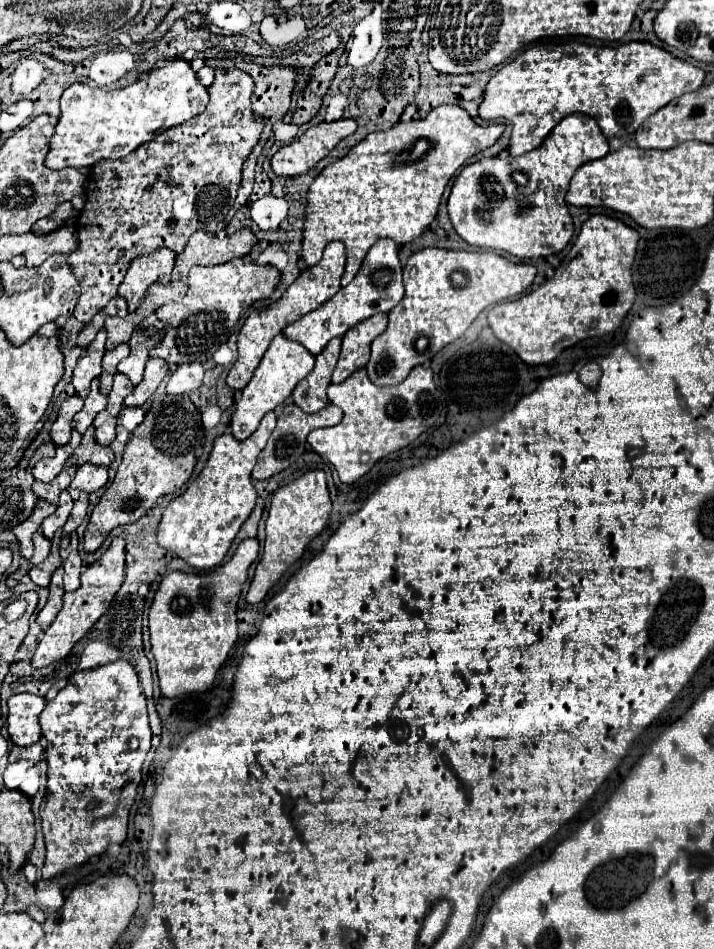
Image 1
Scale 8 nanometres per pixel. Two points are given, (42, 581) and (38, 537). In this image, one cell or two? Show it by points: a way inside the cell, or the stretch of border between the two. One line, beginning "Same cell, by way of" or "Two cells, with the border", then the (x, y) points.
Two cells, with the border (29, 566), (39, 565), (39, 563), (42, 563), (49, 556), (51, 546), (50, 540)

